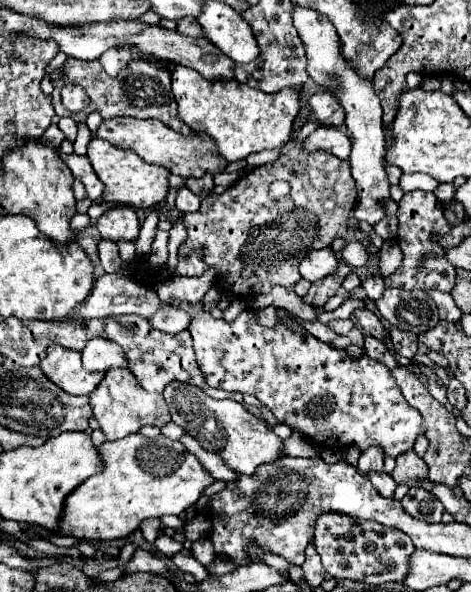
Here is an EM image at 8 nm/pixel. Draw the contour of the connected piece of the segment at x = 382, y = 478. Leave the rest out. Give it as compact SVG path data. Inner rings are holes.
M361 473L363 477L367 477L373 485L375 485L375 489L377 489L377 493L381 493L383 497L393 497L393 491L395 491L395 481L393 481L393 477L389 475L389 473Z

